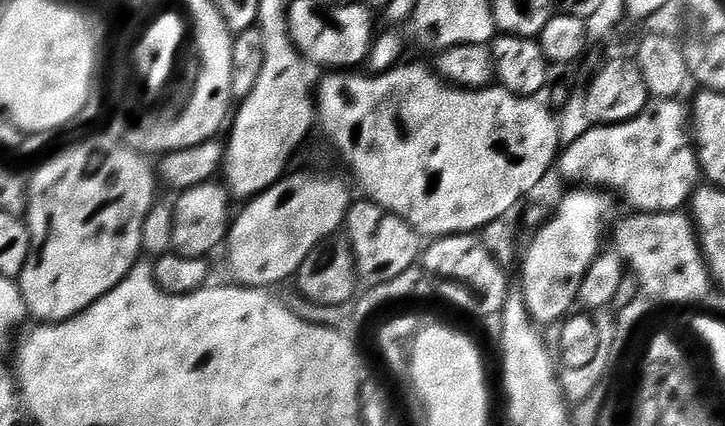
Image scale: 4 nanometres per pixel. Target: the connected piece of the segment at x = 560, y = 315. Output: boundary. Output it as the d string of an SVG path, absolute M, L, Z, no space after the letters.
M572 190L572 193L557 206L556 212L554 208L548 219L535 229L533 236L536 237L529 242L528 249L526 247L523 249L522 263L518 268L518 271L520 270L520 288L524 291L524 304L528 307L529 314L537 320L537 322L535 321L537 325L552 323L555 325L573 311L572 303L574 305L577 303L582 282L592 263L601 254L602 245L600 243L606 240L606 229L613 219L611 199L613 200L611 195L600 190Z

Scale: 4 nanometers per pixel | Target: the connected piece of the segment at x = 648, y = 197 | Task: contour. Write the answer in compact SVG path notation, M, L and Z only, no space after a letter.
M656 98L632 120L621 124L589 127L558 157L558 172L572 186L595 186L628 200L636 212L679 212L691 201L693 192L702 184L700 158L696 154L694 133L690 127L690 108L680 98Z

